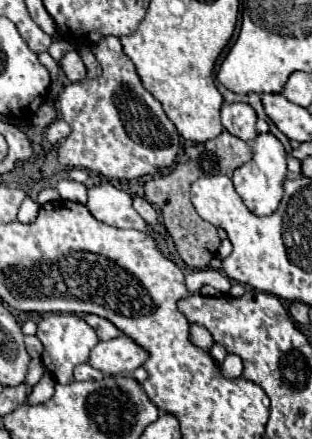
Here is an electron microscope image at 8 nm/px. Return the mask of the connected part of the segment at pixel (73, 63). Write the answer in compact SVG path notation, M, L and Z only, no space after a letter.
M76 50L68 52L62 60L60 60L60 68L62 72L66 74L66 78L70 82L80 82L86 78L86 68L84 68L84 62L80 58L80 54Z

